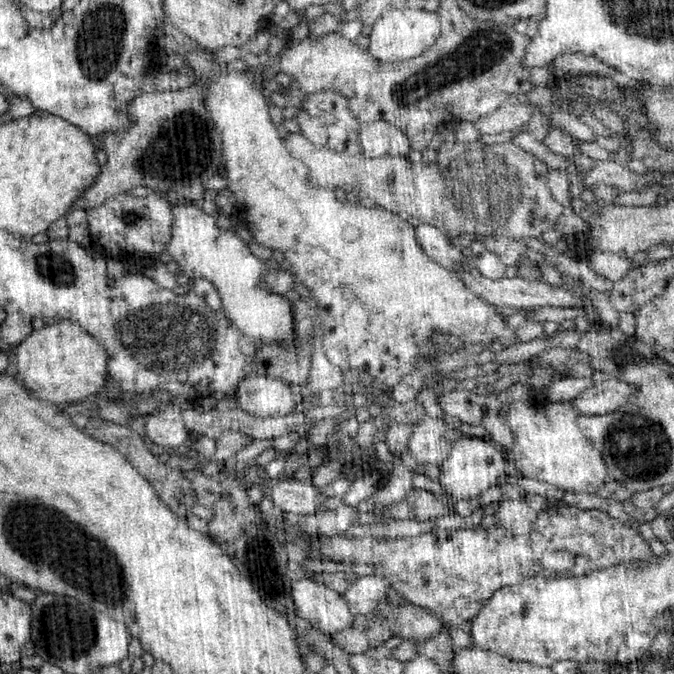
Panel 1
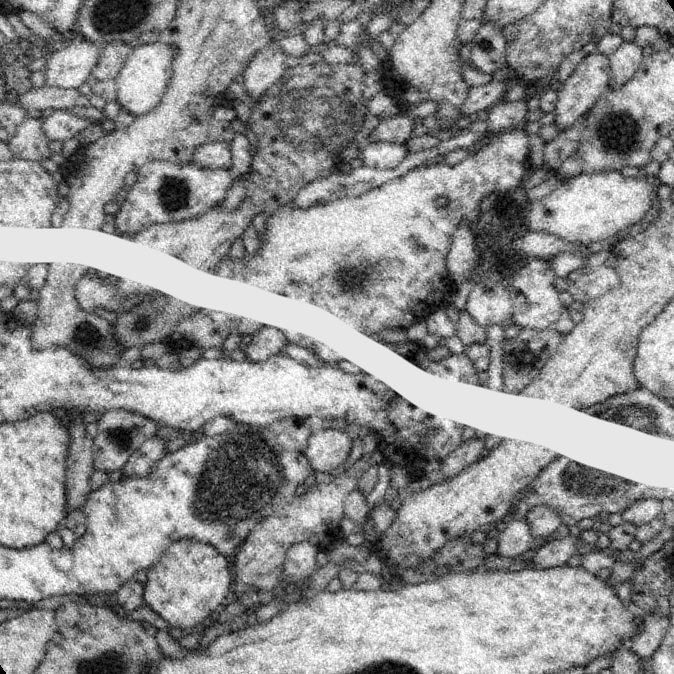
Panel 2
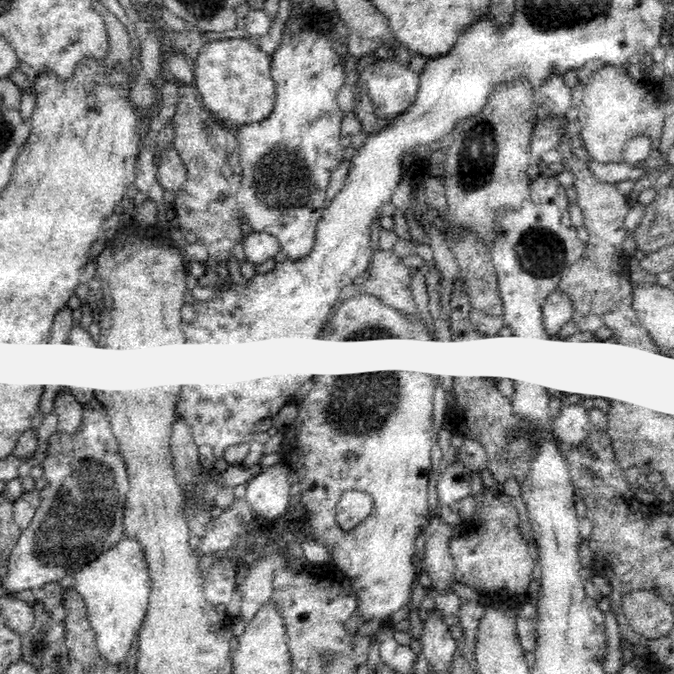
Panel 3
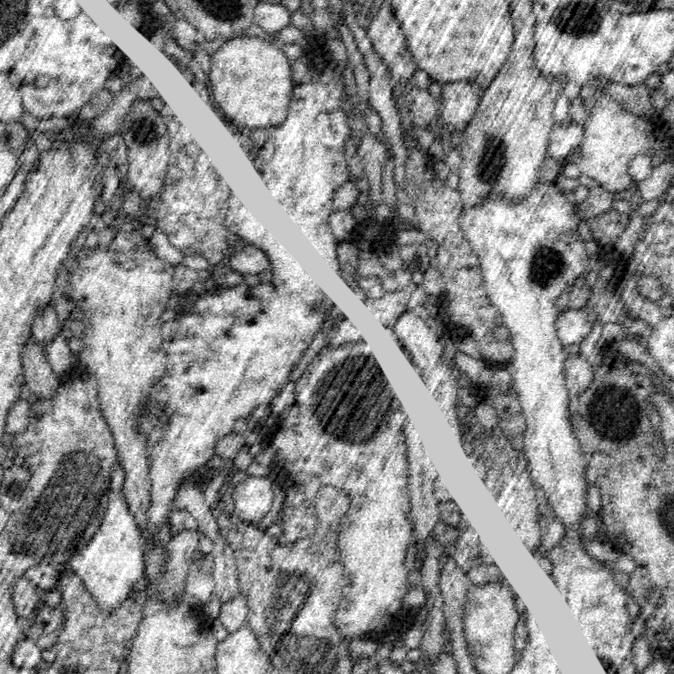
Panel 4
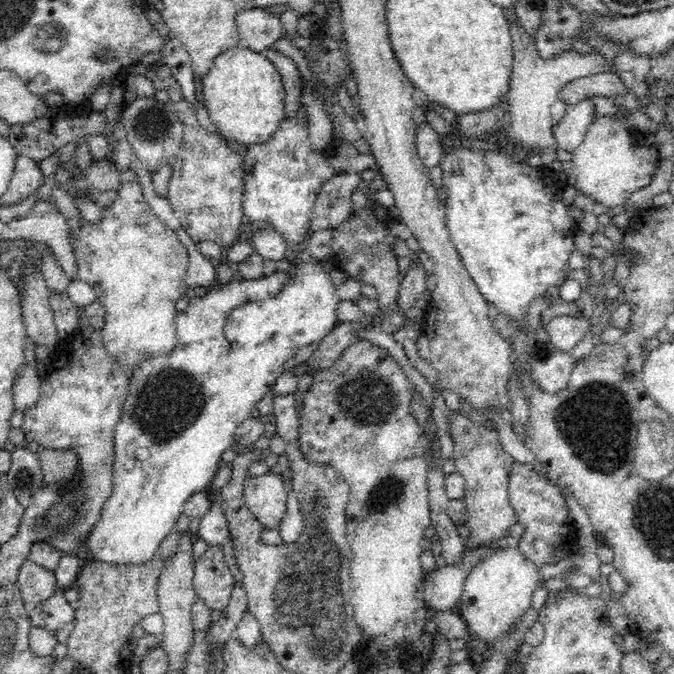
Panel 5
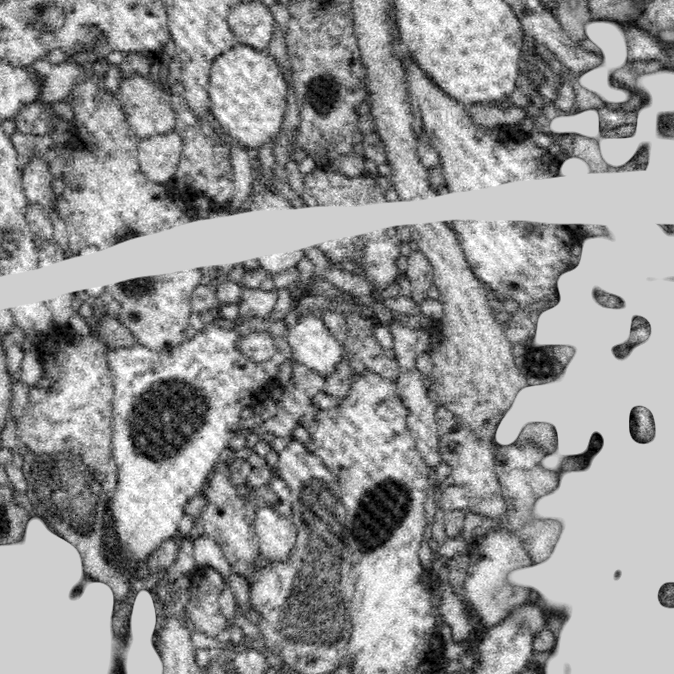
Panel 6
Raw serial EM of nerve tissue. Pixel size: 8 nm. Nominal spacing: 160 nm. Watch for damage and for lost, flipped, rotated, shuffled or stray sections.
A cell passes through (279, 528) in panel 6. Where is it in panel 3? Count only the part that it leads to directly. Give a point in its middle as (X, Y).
(269, 495)

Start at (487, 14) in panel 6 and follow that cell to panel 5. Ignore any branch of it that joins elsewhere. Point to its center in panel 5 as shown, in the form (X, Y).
(456, 46)

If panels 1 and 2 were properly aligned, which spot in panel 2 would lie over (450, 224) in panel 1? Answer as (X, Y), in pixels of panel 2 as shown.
(321, 164)

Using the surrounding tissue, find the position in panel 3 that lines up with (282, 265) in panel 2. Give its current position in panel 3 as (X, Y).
(418, 302)

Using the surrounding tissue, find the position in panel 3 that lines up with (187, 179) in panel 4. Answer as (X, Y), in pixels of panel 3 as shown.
(200, 162)

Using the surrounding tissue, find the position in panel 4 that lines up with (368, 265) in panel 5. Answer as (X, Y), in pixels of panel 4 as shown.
(374, 261)

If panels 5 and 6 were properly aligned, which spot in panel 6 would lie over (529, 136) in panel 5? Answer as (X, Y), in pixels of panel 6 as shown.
(526, 118)

